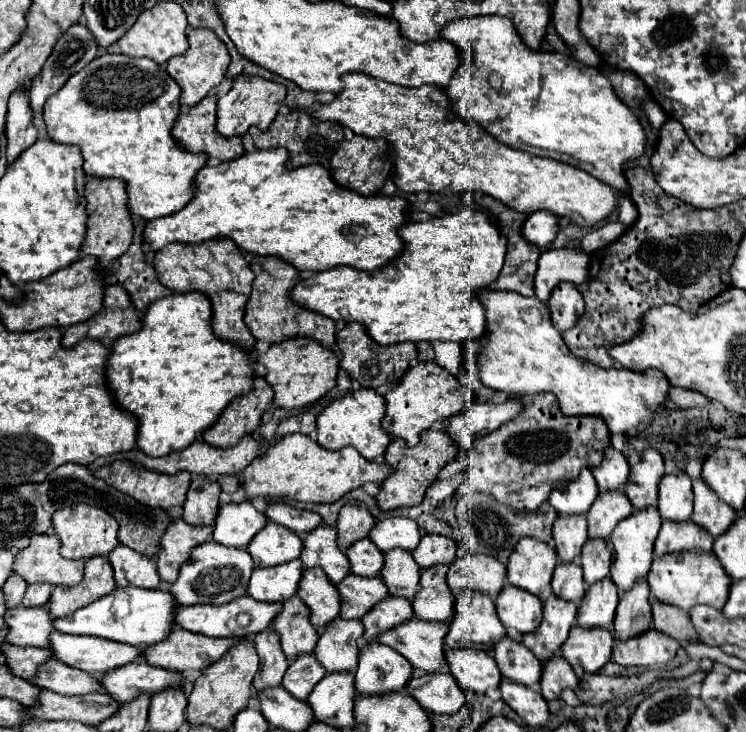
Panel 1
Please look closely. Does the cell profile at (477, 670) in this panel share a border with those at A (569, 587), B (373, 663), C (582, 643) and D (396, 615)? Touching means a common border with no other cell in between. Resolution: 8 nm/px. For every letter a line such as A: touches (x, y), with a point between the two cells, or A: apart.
A: apart
B: apart
C: apart
D: apart

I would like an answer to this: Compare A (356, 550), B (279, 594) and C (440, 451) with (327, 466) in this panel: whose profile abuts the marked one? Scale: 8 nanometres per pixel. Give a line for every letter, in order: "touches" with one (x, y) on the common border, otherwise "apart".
A: apart
B: apart
C: touches (389, 473)

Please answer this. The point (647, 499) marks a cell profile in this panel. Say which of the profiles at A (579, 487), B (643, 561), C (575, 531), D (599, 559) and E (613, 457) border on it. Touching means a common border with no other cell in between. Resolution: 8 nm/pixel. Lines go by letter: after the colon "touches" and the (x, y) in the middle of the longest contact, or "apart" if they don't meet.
A: apart
B: touches (645, 508)
C: apart
D: apart
E: touches (627, 480)

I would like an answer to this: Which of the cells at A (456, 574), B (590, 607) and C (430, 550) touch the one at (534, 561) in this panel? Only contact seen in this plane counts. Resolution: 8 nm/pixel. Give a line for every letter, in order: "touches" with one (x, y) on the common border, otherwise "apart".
A: touches (506, 574)
B: apart
C: apart

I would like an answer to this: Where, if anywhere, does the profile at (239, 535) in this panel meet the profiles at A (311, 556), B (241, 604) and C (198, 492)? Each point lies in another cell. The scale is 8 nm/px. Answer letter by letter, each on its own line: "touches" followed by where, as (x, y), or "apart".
A: apart
B: apart
C: touches (216, 514)

